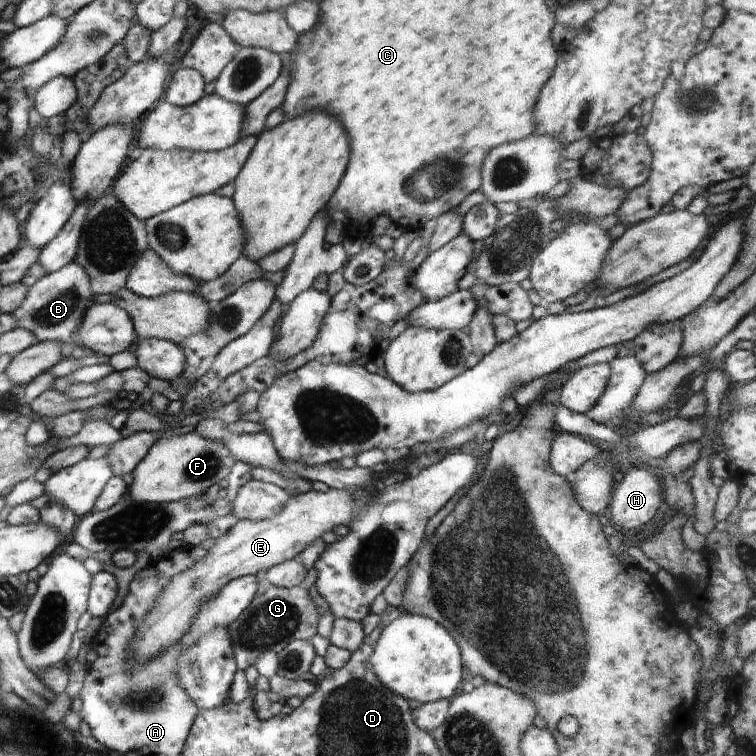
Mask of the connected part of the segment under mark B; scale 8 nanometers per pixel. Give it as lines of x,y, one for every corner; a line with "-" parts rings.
74,262
46,274
30,287
30,292
26,294
22,304
11,313
16,320
15,328
32,332
37,341
60,340
71,344
85,312
95,298
90,291
90,282
86,270

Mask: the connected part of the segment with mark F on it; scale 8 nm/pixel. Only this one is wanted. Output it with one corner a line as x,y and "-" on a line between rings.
194,428
188,434
180,434
170,436
170,438
162,438
152,444
148,450
148,454
134,468
131,475
134,482
128,486
127,496
135,502
152,502
152,503
170,503
173,501
191,498
192,496
203,497
203,494
210,486
217,484
219,481
228,478
233,465
232,452
228,450
228,446
222,440
212,440
206,436
200,436

